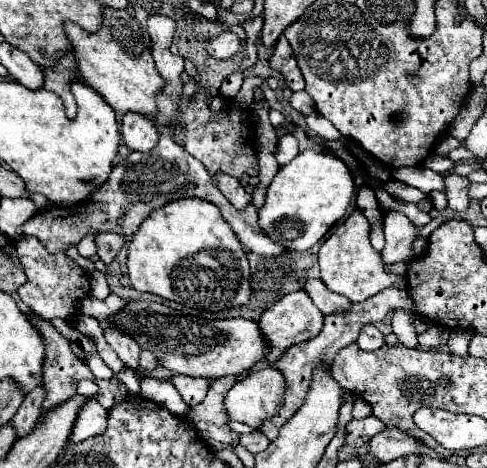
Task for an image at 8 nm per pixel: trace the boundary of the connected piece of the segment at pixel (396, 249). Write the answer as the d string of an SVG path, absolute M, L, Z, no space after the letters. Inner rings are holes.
M389 211L385 215L385 249L381 251L381 257L385 263L401 263L401 261L407 261L413 257L413 241L417 237L423 237L423 239L429 239L429 235L441 227L443 223L451 221L451 219L465 219L461 215L453 215L453 217L447 217L447 215L437 215L433 217L427 225L423 227L415 227L403 213L397 213L397 211Z

